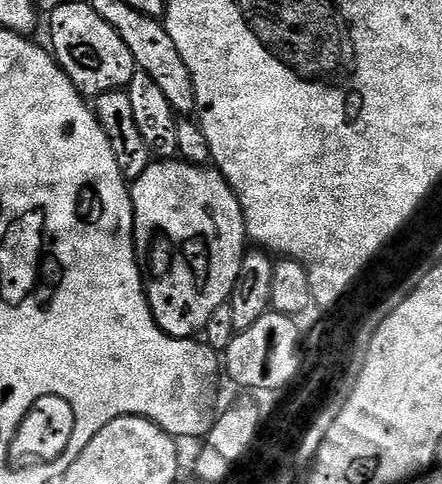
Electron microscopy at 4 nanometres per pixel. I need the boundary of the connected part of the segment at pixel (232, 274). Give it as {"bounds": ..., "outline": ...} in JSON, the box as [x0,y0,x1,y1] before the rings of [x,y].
{"bounds":[130,160,246,338],"outline":[[[154,160],[131,183],[130,193],[132,196],[132,214],[136,218],[136,228],[134,237],[136,239],[136,252],[142,259],[146,267],[146,289],[148,291],[148,303],[152,305],[152,315],[156,317],[156,322],[172,338],[196,338],[208,327],[210,316],[218,312],[220,306],[225,305],[231,299],[232,289],[236,286],[236,281],[242,268],[242,260],[246,253],[246,227],[244,225],[244,213],[240,207],[240,202],[236,199],[236,194],[230,188],[230,184],[220,175],[219,170],[208,166],[195,166],[192,162],[172,162],[176,160]]]}

